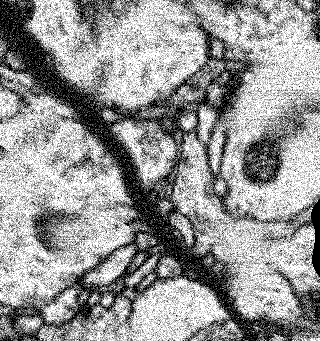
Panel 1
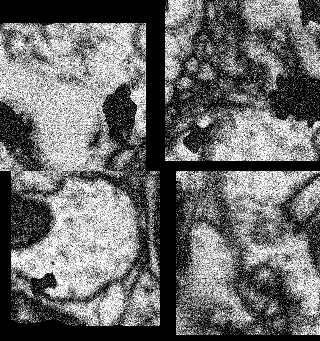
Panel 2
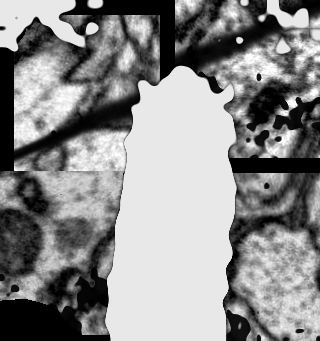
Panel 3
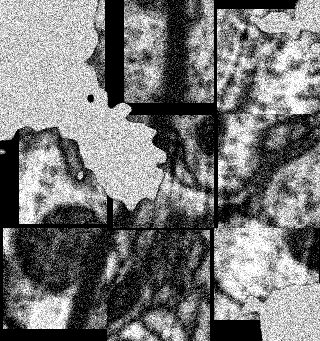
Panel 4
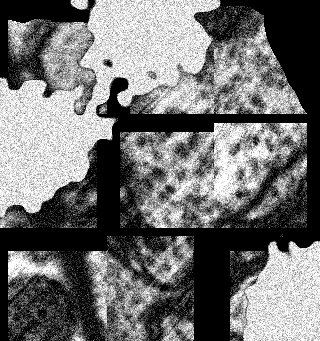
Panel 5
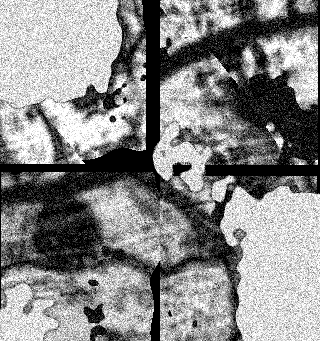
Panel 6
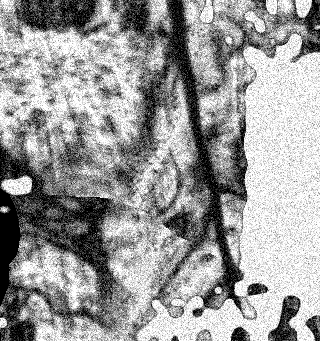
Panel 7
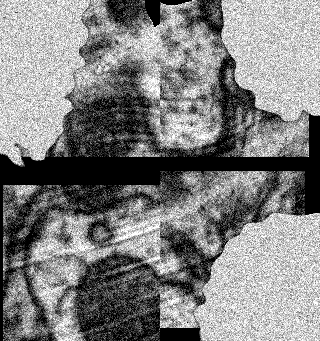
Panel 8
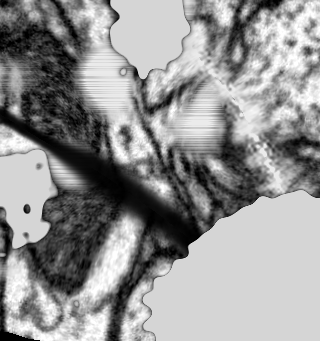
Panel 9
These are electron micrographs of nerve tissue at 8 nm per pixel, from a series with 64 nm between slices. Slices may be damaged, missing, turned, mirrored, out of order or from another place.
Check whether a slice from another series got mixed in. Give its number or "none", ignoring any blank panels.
1

